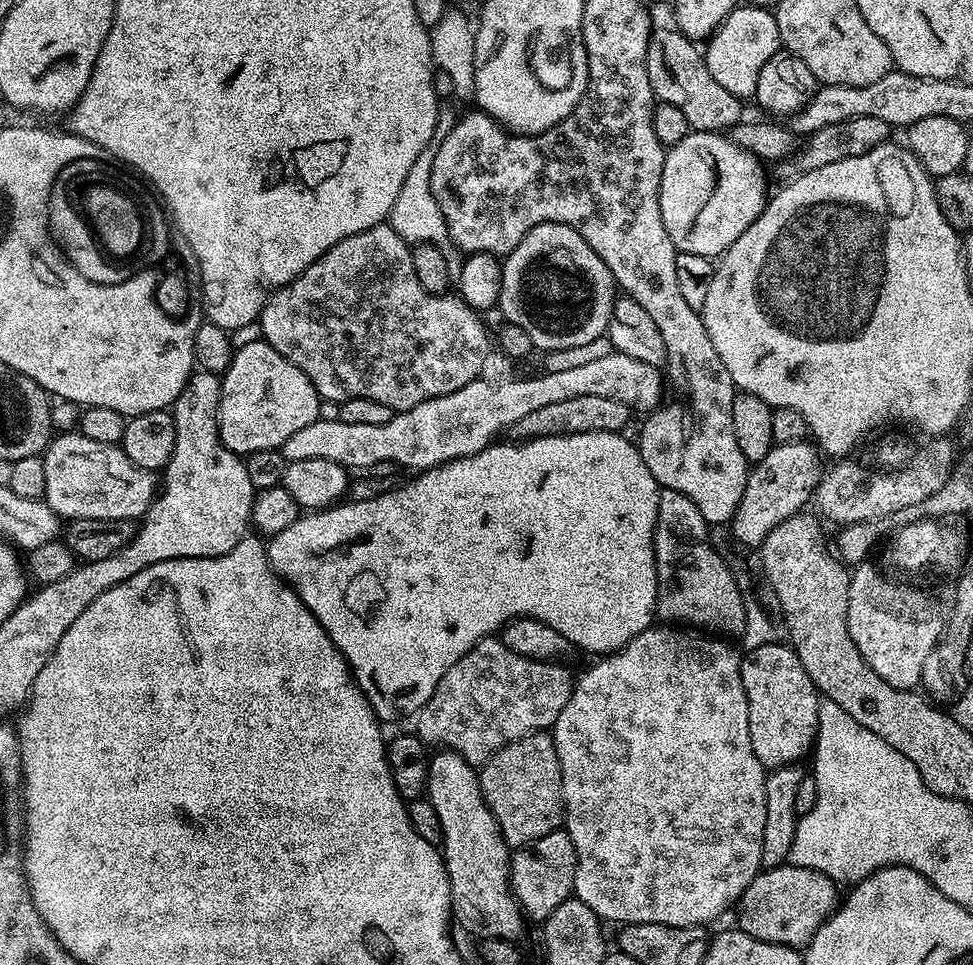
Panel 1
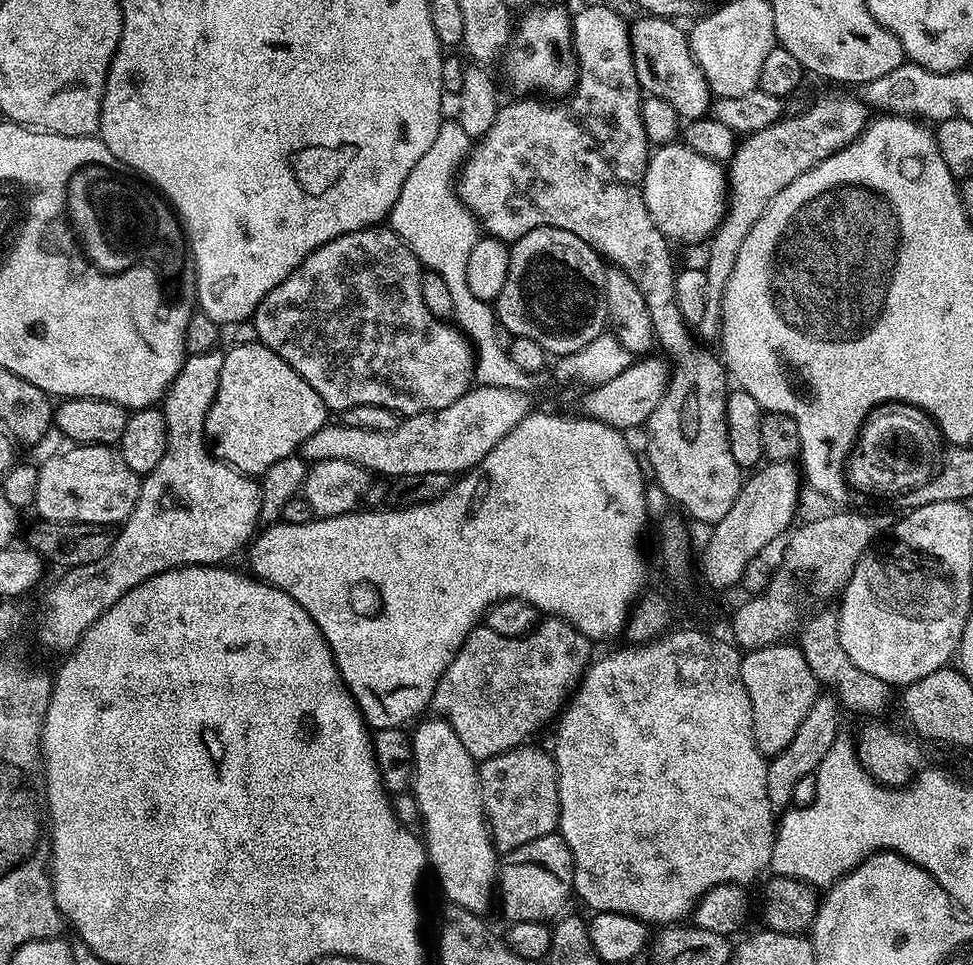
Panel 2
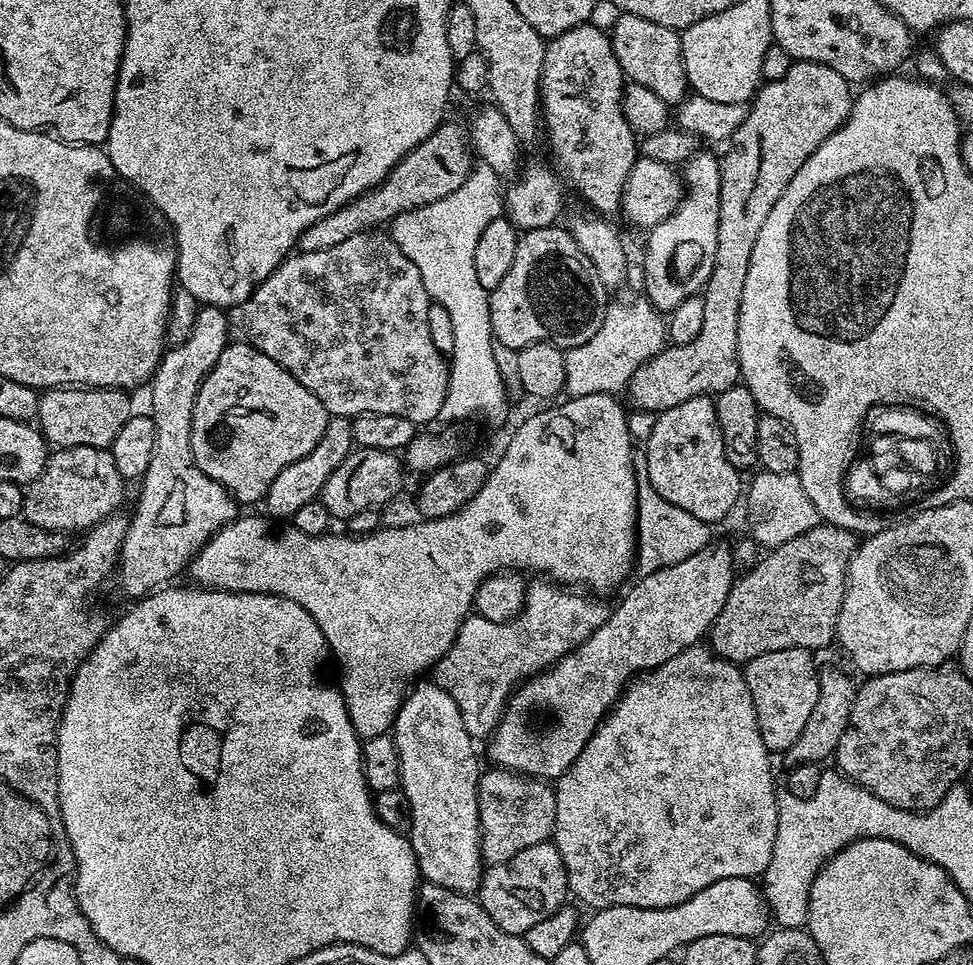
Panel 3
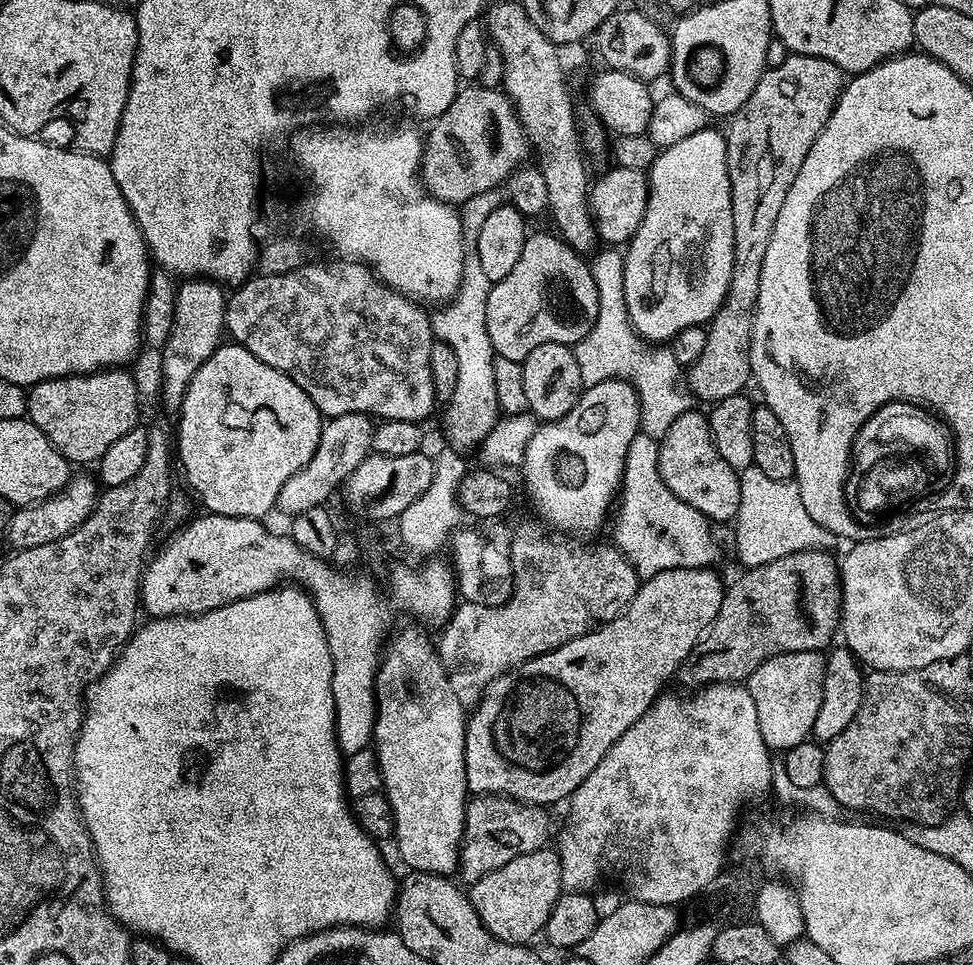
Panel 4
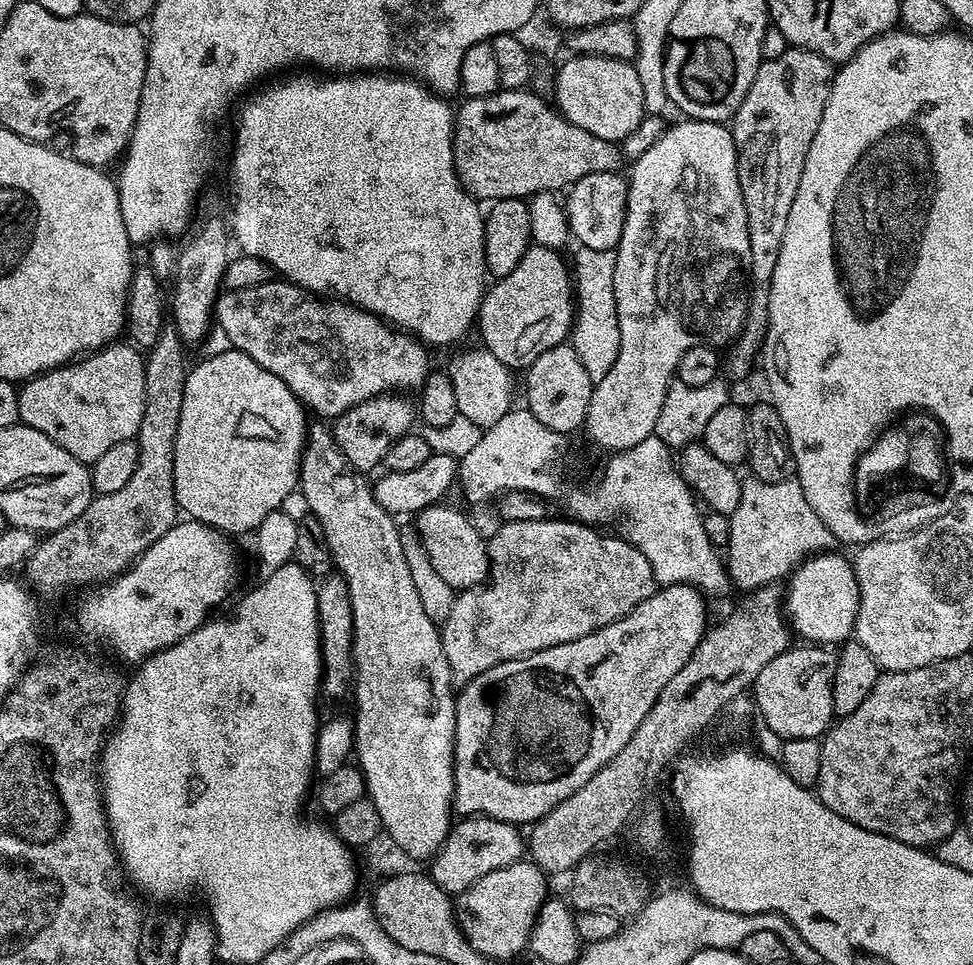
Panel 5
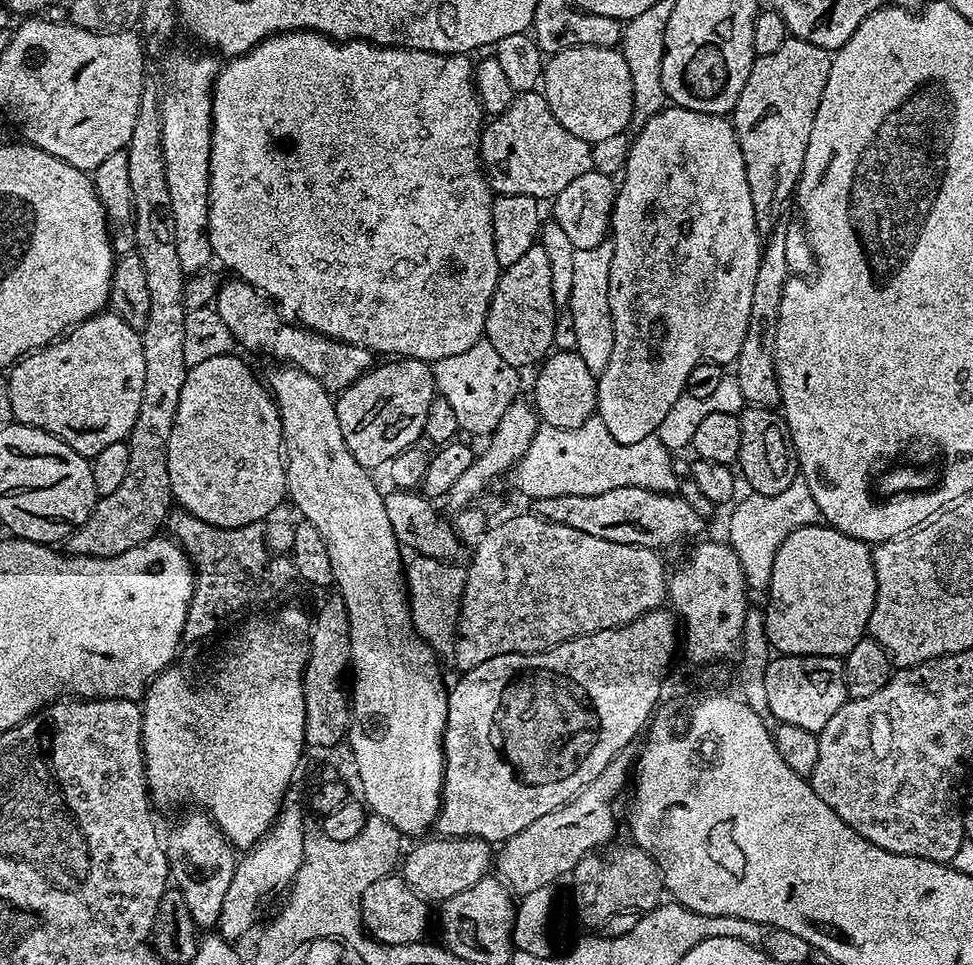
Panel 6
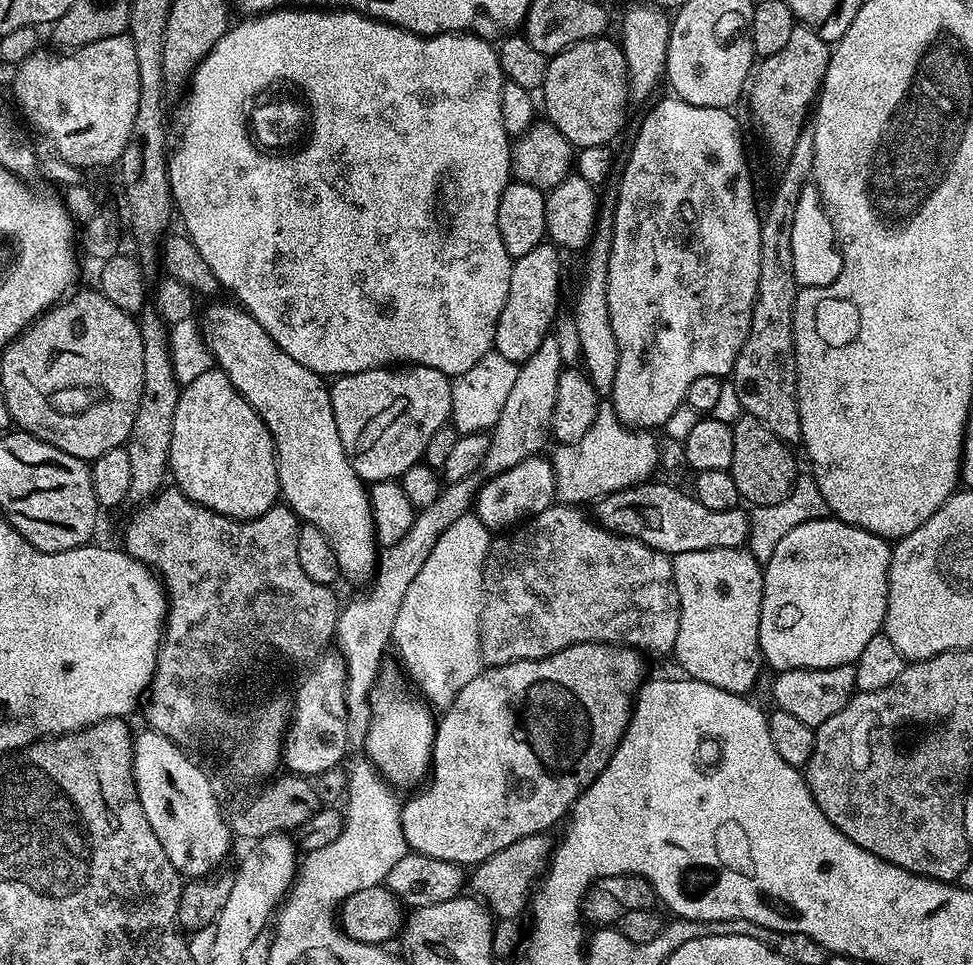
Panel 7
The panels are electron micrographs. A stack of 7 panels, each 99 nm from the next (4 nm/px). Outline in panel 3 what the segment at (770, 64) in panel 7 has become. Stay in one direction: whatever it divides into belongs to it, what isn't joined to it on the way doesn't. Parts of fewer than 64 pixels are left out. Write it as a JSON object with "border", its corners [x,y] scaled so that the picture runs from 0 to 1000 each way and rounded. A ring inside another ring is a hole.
{"border":[[[820,62],[814,65],[812,73],[808,73],[808,77],[804,77],[804,81],[791,83],[782,86],[778,96],[771,105],[771,111],[767,120],[767,126],[763,126],[763,131],[758,131],[758,135],[747,146],[746,153],[748,159],[742,162],[740,172],[740,217],[738,218],[738,263],[734,269],[734,280],[730,284],[728,294],[724,297],[724,324],[725,332],[721,333],[721,342],[717,345],[717,350],[713,350],[713,354],[705,356],[691,356],[684,359],[680,364],[668,371],[663,377],[651,388],[650,394],[643,401],[643,409],[650,413],[650,423],[660,426],[677,429],[689,425],[693,421],[701,421],[701,417],[705,417],[709,412],[717,412],[718,410],[736,411],[742,404],[750,404],[750,400],[754,400],[761,394],[761,372],[758,371],[758,323],[763,317],[763,301],[767,297],[767,280],[771,280],[771,263],[775,260],[775,250],[779,248],[779,241],[783,238],[783,233],[787,231],[787,226],[791,223],[791,217],[795,213],[795,209],[800,209],[800,205],[804,205],[804,197],[808,197],[808,193],[812,193],[812,184],[816,184],[816,180],[820,180],[820,176],[824,176],[824,168],[828,168],[828,164],[832,164],[832,160],[837,160],[837,155],[841,155],[841,151],[845,151],[845,147],[849,147],[849,143],[853,143],[853,139],[860,137],[864,131],[872,124],[872,120],[876,117],[876,105],[878,103],[877,88],[869,81],[865,81],[865,77],[861,77],[861,73],[853,73],[853,68],[845,68],[841,64],[832,64],[831,62]]]}

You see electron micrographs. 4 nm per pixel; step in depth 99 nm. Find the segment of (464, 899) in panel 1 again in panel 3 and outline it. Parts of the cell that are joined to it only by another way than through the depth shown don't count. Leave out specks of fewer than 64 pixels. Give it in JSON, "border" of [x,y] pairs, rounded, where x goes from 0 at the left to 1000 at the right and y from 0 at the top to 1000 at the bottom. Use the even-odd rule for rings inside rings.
{"border":[[[428,707],[422,710],[419,720],[415,722],[415,726],[411,730],[411,735],[407,741],[407,749],[401,755],[401,762],[406,768],[411,788],[410,816],[417,823],[417,827],[421,831],[421,839],[423,840],[421,869],[423,880],[428,886],[428,896],[432,899],[433,909],[441,916],[458,918],[458,922],[467,922],[468,924],[489,926],[492,925],[493,914],[499,903],[493,885],[493,849],[491,848],[491,815],[493,813],[495,795],[493,796],[493,788],[489,784],[489,775],[485,772],[488,771],[487,764],[479,756],[479,752],[475,748],[475,740],[471,736],[471,727],[467,727],[467,723],[462,723],[460,716],[456,713],[451,713],[447,707],[439,707],[440,709],[432,708],[436,707]]]}

